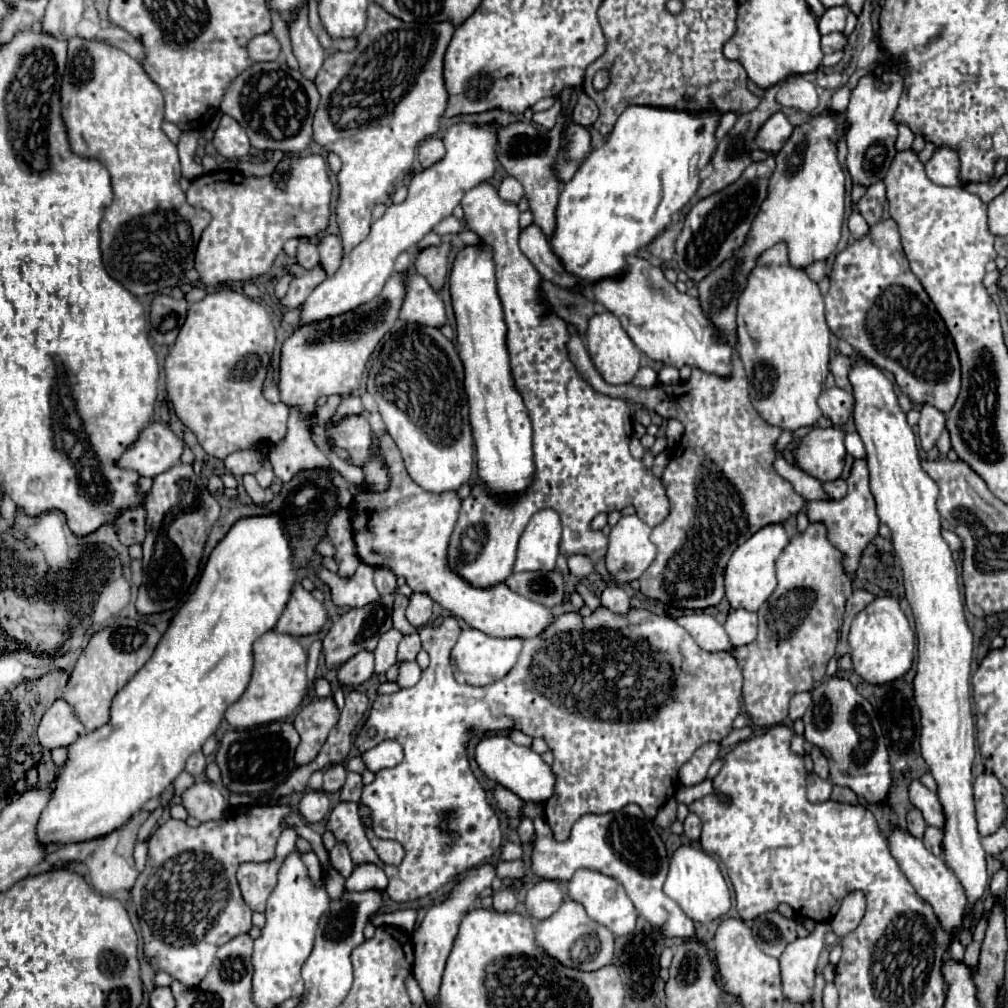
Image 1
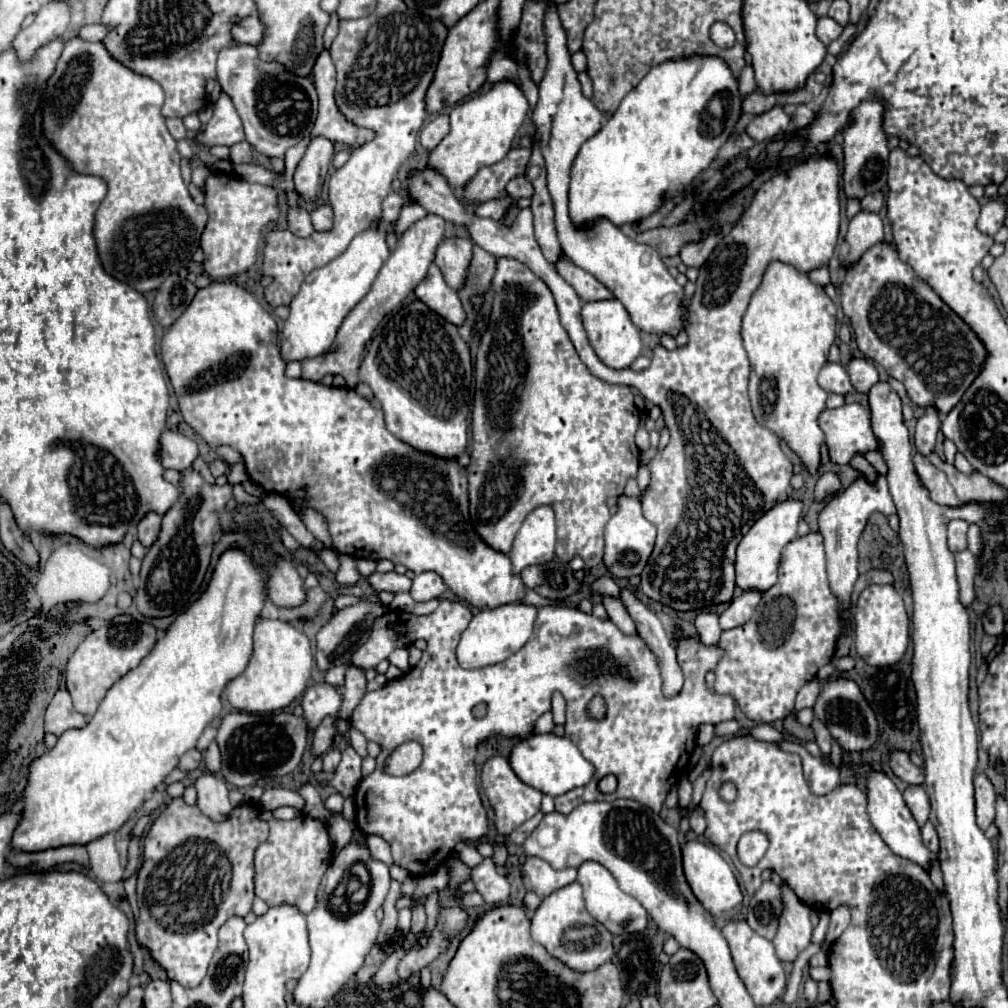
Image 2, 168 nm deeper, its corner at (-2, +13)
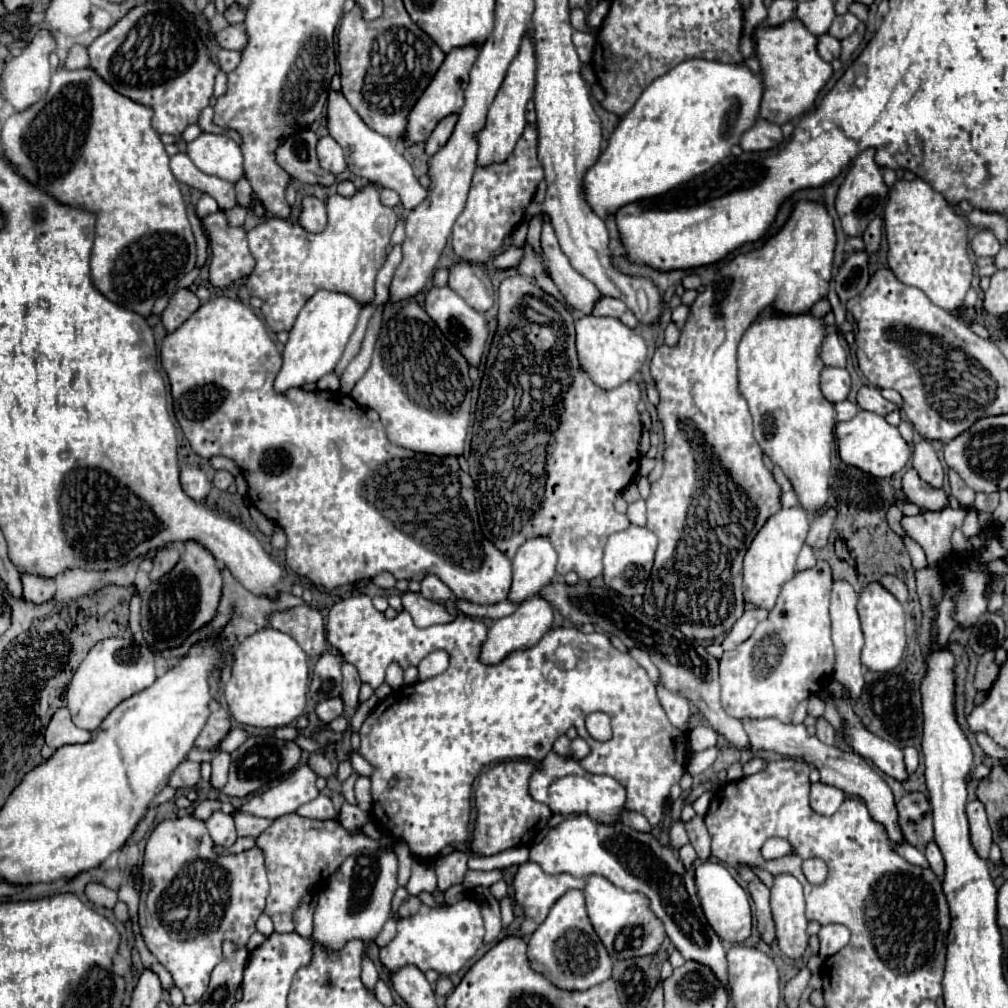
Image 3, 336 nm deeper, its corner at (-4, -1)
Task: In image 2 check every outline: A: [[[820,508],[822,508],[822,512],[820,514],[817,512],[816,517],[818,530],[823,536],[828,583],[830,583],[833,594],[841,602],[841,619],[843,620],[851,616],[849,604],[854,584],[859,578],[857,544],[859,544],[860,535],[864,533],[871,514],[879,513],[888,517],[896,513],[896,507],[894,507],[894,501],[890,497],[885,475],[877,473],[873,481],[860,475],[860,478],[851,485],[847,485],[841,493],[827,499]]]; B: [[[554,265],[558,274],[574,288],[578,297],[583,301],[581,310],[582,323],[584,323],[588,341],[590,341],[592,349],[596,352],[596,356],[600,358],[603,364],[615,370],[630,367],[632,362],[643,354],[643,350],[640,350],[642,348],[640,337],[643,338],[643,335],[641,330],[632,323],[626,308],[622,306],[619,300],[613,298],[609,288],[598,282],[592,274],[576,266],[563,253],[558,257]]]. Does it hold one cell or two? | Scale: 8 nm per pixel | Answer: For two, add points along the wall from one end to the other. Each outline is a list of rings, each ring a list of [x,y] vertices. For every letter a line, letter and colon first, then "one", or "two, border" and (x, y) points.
A: one
B: two, border (612, 298), (597, 299), (583, 303)

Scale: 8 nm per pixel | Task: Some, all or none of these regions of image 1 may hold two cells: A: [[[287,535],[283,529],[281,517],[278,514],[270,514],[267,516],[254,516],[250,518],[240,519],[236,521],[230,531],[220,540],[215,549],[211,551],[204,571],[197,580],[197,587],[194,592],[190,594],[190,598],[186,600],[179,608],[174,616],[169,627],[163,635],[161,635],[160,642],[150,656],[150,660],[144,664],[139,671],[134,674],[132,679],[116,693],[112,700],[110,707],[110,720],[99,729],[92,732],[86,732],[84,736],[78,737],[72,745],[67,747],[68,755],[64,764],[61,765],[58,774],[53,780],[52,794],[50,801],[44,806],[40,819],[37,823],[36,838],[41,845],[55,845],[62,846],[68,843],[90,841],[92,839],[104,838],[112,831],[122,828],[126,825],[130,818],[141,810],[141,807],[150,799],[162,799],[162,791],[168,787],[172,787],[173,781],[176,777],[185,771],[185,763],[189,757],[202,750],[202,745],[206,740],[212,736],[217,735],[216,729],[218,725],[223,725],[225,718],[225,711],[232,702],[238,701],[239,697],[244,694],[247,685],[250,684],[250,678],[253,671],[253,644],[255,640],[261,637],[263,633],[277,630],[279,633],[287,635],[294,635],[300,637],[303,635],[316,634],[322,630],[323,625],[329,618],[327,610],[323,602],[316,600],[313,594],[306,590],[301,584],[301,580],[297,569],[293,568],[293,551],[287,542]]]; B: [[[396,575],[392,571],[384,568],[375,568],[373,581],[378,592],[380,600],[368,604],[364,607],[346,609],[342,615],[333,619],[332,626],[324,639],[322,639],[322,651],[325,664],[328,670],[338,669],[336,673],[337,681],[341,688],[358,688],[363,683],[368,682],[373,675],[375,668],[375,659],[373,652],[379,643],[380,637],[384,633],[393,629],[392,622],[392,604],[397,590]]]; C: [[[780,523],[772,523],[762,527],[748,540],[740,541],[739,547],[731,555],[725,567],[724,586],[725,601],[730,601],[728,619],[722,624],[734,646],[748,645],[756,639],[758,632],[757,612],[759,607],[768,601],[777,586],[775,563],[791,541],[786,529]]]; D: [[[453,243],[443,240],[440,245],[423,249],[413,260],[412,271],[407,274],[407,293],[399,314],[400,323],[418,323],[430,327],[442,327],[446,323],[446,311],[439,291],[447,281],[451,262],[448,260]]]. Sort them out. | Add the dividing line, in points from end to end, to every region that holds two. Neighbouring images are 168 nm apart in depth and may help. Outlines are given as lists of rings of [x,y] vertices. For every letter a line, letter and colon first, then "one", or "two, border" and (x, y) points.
A: two, border (298, 577), (291, 587), (288, 600), (279, 614), (274, 628)
B: two, border (372, 652), (358, 652), (337, 668)
C: two, border (730, 610), (741, 607), (756, 612)
D: two, border (412, 271), (414, 270), (419, 273), (438, 292)

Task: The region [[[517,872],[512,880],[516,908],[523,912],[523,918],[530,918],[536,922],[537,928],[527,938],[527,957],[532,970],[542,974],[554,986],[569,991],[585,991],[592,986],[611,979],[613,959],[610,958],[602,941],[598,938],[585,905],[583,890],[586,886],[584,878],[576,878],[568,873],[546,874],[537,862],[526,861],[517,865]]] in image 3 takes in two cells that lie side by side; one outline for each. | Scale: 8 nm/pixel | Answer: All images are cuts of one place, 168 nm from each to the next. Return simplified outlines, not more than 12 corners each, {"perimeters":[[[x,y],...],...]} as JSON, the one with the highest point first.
{"perimeters":[[[537,862],[517,865],[516,908],[542,924],[568,890],[584,878],[546,874]],[[568,890],[527,938],[532,970],[564,990],[611,979],[584,893]]]}

